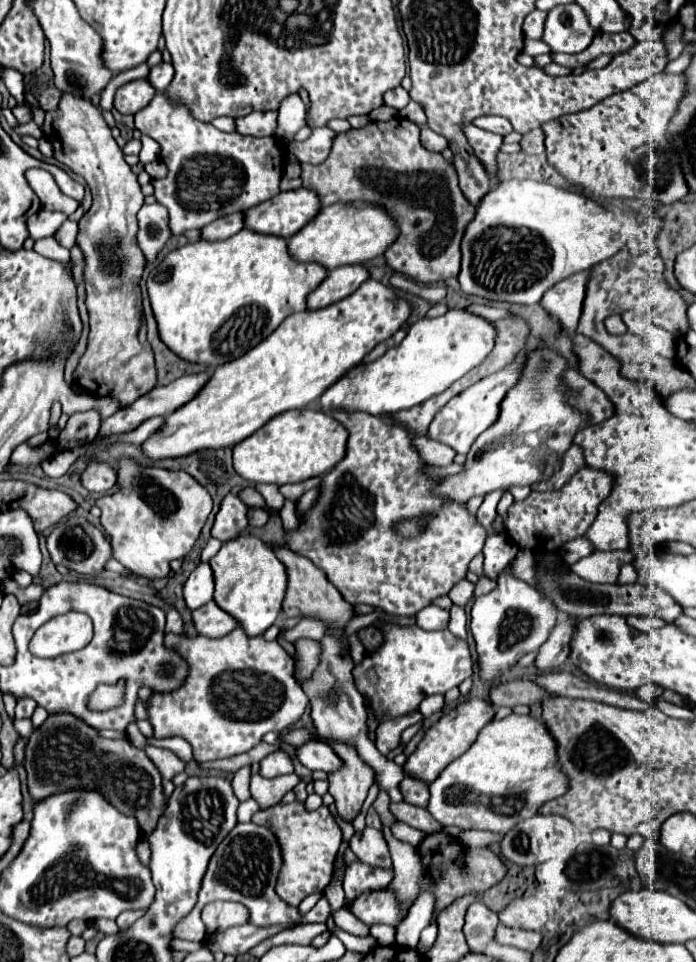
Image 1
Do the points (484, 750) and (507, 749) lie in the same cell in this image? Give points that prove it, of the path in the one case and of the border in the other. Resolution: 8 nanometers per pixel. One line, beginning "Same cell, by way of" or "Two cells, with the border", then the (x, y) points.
Same cell, by way of (496, 750)

